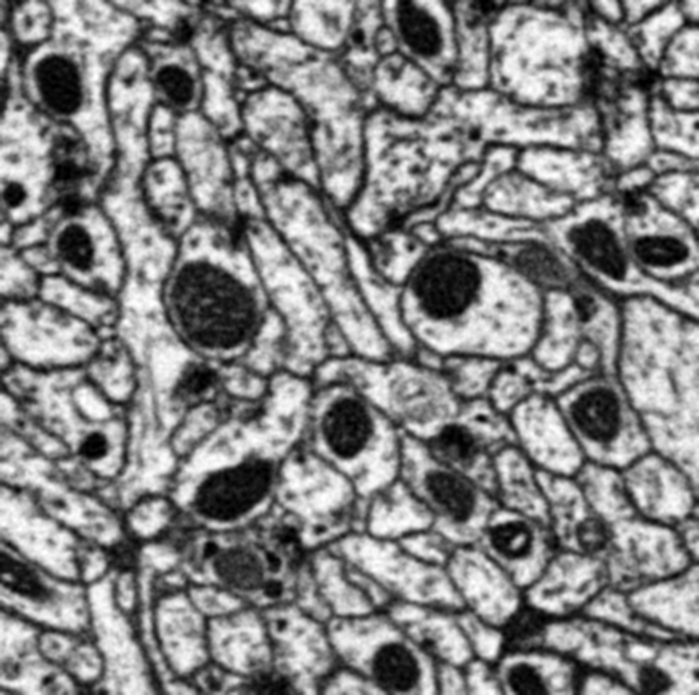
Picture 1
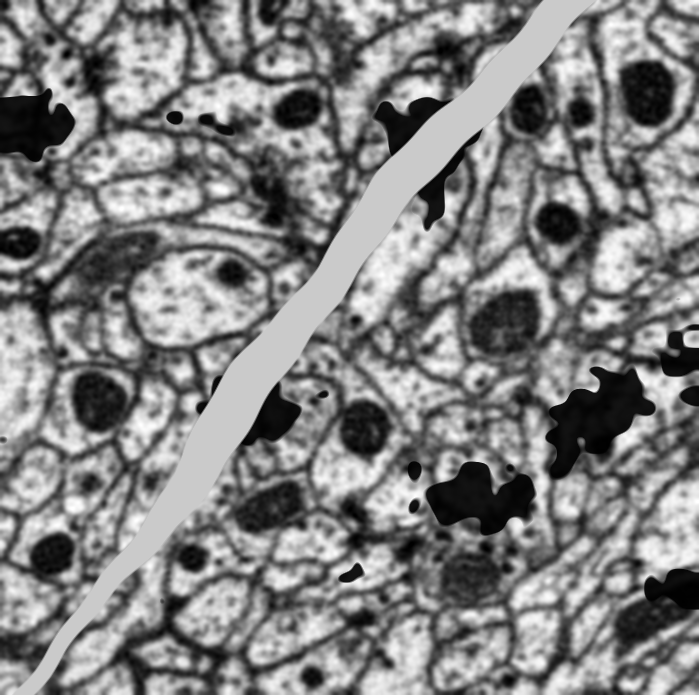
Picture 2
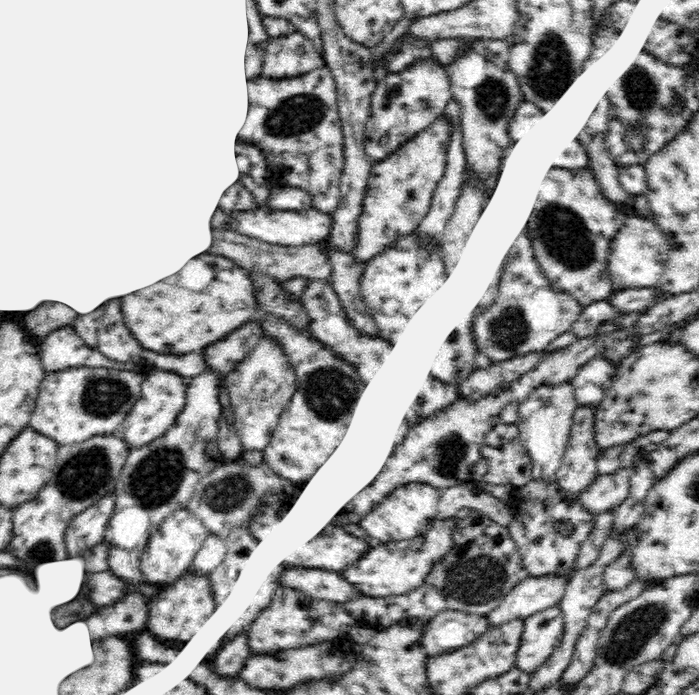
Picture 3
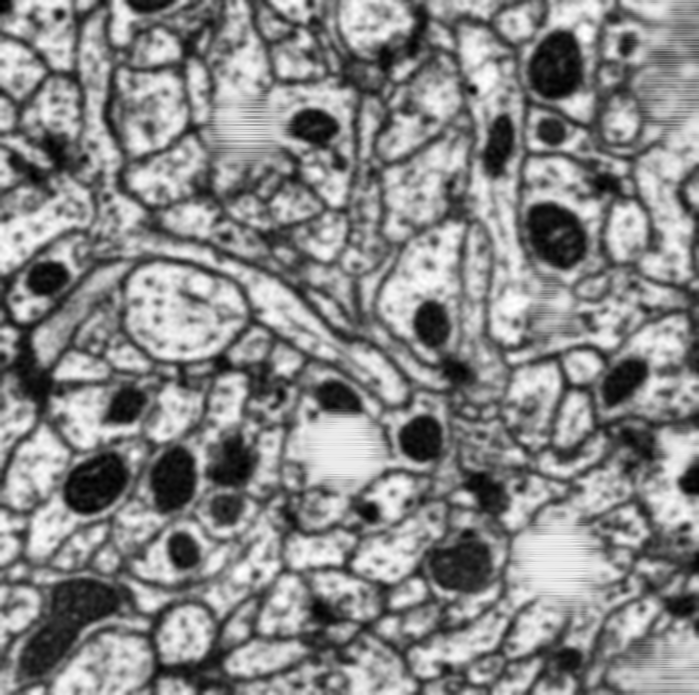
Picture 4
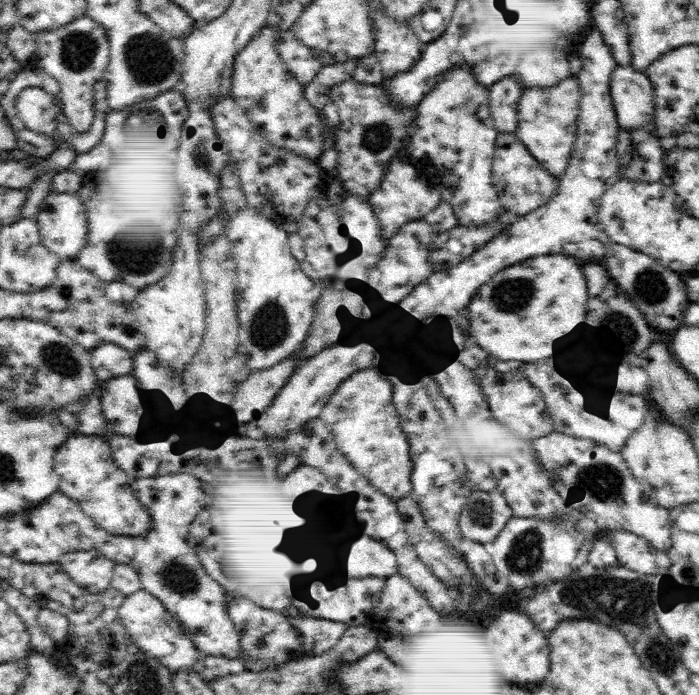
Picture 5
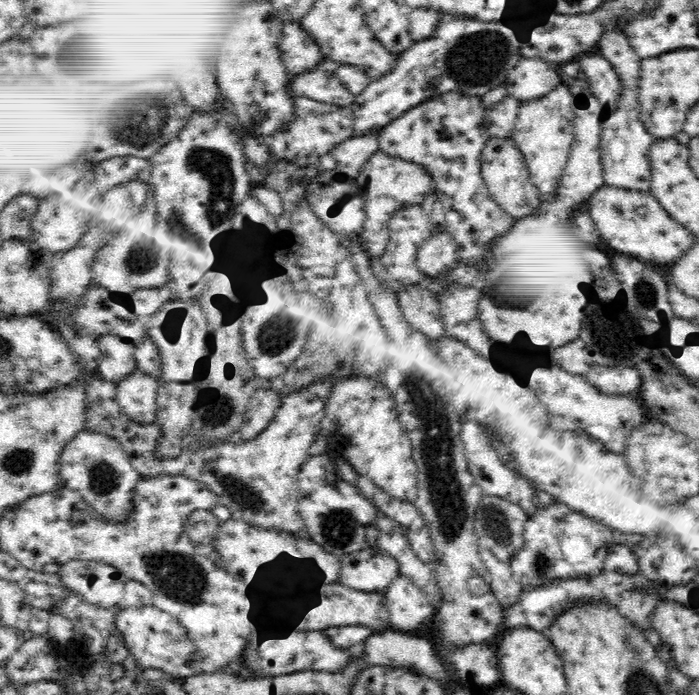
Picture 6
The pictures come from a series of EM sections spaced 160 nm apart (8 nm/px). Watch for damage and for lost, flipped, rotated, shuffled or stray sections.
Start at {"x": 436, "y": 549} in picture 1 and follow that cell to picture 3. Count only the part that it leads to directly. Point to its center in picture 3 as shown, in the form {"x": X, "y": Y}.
{"x": 321, "y": 584}

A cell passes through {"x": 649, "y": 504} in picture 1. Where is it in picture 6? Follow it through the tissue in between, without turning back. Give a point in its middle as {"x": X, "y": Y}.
{"x": 667, "y": 464}

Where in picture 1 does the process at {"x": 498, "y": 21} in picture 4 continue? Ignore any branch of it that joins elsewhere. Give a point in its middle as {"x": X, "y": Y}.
{"x": 333, "y": 105}

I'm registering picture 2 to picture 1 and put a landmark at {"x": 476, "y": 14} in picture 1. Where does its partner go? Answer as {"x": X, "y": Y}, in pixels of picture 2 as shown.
{"x": 209, "y": 3}

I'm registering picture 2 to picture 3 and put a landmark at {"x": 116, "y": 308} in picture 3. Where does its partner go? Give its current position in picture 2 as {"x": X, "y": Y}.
{"x": 111, "y": 304}

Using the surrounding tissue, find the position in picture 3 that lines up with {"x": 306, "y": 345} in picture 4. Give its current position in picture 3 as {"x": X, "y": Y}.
{"x": 293, "y": 334}

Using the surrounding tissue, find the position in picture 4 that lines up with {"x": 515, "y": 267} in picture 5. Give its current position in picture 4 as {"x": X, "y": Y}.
{"x": 183, "y": 267}

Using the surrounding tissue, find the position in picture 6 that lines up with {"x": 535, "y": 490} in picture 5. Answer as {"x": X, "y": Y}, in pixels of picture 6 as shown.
{"x": 542, "y": 494}

